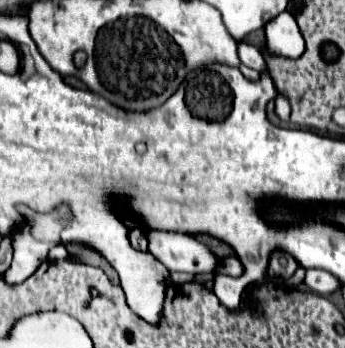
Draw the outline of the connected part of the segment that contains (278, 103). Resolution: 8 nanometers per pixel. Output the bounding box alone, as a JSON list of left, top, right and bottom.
[275,94,291,120]

